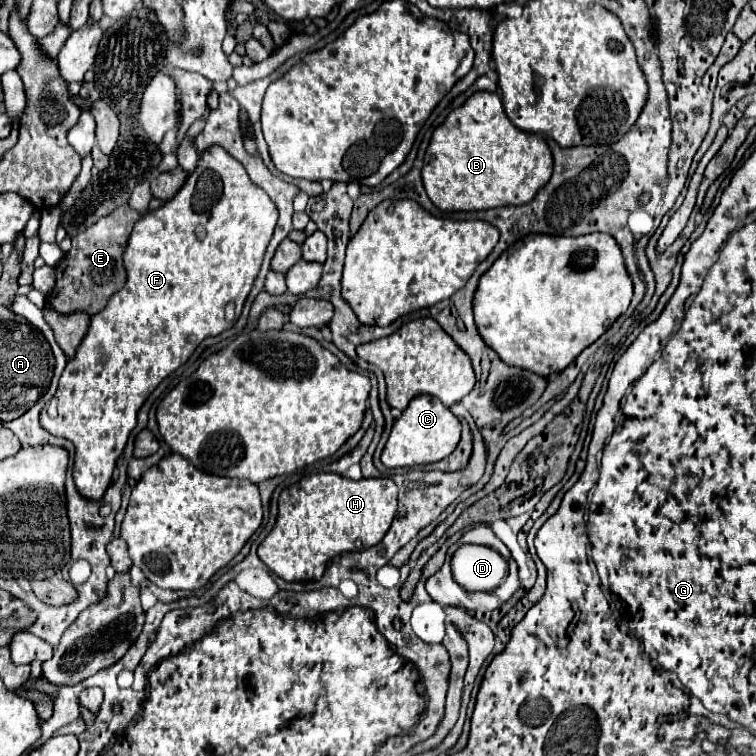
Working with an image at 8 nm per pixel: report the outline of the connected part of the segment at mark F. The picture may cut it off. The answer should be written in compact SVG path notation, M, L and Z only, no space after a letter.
M209 149L209 153L201 155L195 171L179 193L163 207L147 211L137 221L123 255L127 283L109 299L103 311L91 317L89 331L81 341L77 355L67 361L55 393L59 415L55 419L41 415L41 427L45 431L69 439L75 445L73 479L81 497L89 501L103 499L111 485L117 459L123 455L129 433L137 425L137 413L145 399L169 373L193 355L203 339L229 329L225 305L245 303L261 269L277 217L277 207L269 201L265 191L249 181L243 165L229 157L225 149Z

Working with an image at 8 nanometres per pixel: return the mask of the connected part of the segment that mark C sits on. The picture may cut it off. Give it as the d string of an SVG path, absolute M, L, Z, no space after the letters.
M431 395L415 397L403 415L395 421L389 441L383 449L381 461L385 467L409 467L409 465L429 465L451 455L461 439L461 421L445 407L439 399Z

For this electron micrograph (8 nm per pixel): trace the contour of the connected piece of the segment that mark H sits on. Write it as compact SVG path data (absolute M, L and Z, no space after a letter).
M317 473L303 477L299 483L287 487L279 497L279 517L271 533L261 541L259 559L285 581L317 581L333 557L351 551L365 551L375 547L391 527L397 511L397 485L387 479L351 481L337 473Z

